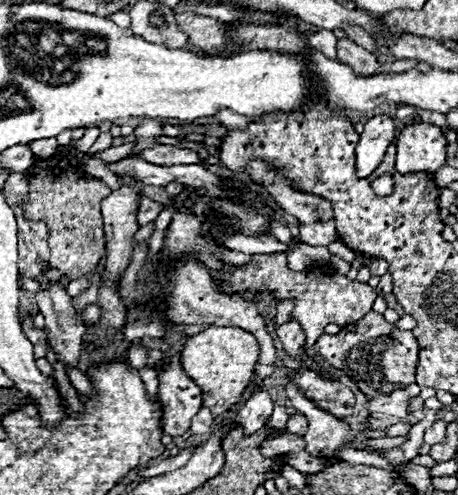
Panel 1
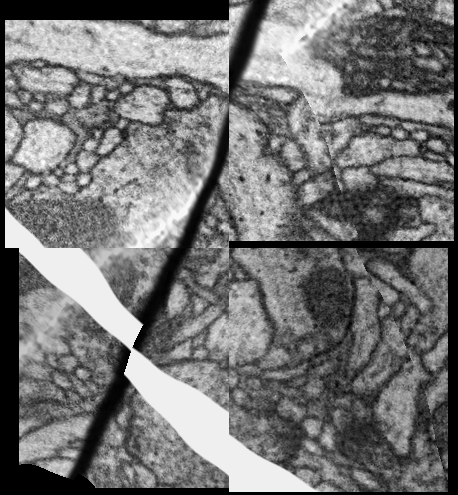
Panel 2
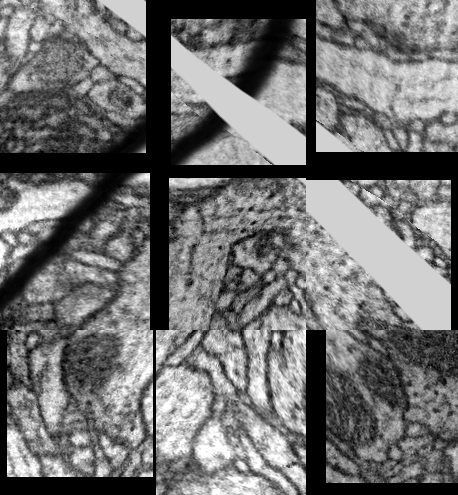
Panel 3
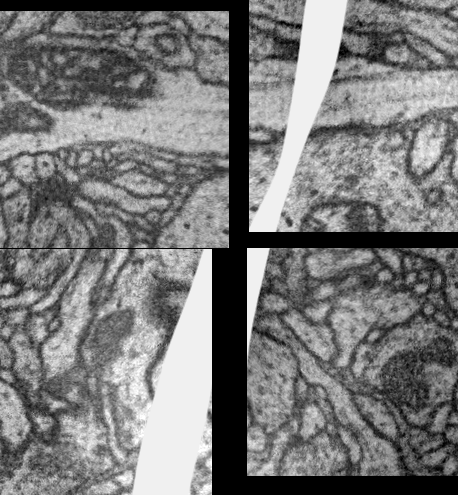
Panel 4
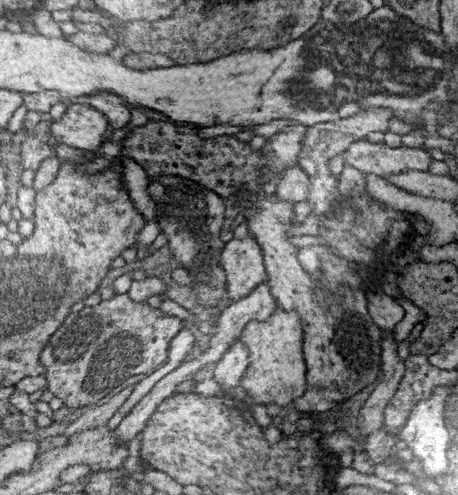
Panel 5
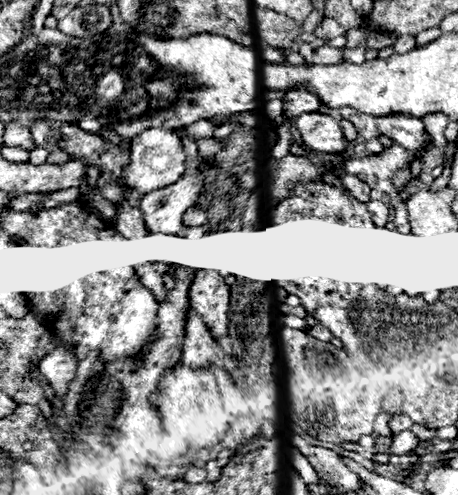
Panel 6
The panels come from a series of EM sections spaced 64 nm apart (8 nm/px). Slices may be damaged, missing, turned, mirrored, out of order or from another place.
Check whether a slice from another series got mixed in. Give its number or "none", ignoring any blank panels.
none

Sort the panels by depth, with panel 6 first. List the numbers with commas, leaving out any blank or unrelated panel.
6, 5, 2, 3, 4, 1

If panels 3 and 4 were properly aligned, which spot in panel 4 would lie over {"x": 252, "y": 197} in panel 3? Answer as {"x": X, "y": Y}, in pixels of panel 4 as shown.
{"x": 345, "y": 158}

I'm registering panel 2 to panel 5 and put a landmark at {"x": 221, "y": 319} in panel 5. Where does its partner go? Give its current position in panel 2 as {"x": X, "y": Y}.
{"x": 213, "y": 282}

